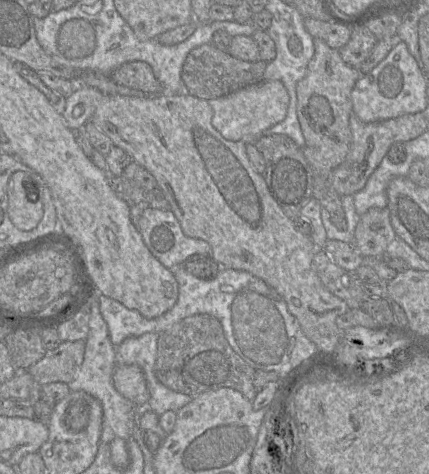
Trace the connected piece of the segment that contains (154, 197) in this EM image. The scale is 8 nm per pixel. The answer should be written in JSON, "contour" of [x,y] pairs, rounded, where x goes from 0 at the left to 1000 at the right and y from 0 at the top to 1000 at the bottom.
{"contour":[[[305,340],[280,371],[256,373],[268,411],[301,437],[303,462],[317,477],[336,443],[399,443],[364,378],[329,348]]]}

